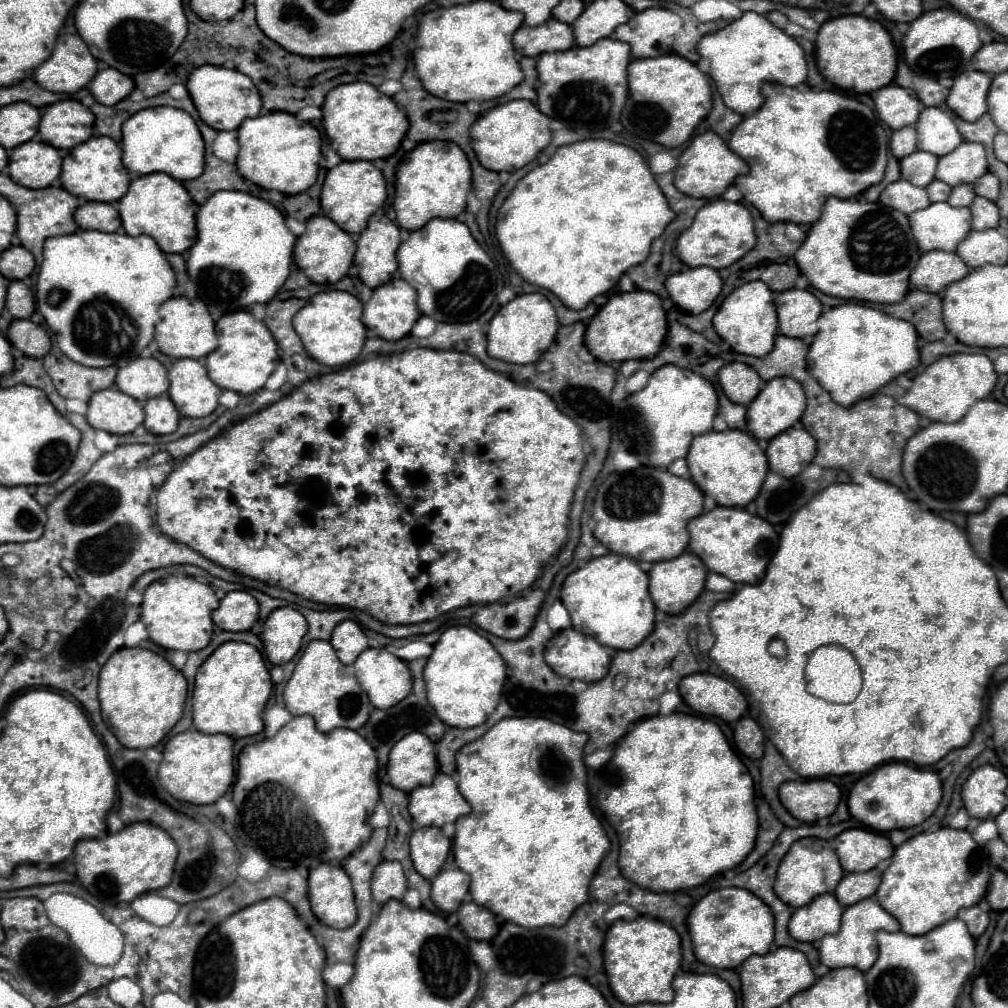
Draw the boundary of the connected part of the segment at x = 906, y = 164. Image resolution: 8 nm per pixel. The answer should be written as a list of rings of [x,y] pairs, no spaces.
[[[916,151],[904,159],[900,159],[900,169],[902,169],[902,179],[910,181],[916,187],[926,187],[928,183],[934,181],[934,171],[936,171],[938,157],[926,151]]]

